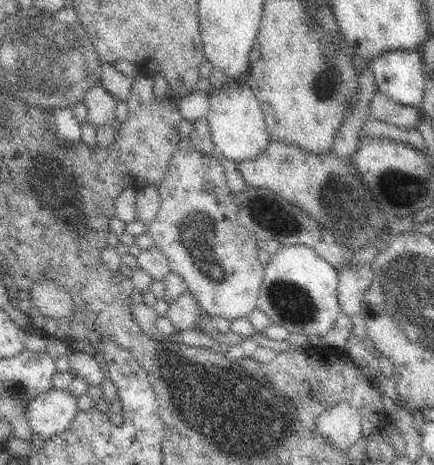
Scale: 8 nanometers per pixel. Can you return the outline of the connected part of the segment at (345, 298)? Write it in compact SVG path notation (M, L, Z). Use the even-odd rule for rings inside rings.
M370 265L339 272L338 277L338 310L340 314L352 320L361 312L366 289L370 285Z

